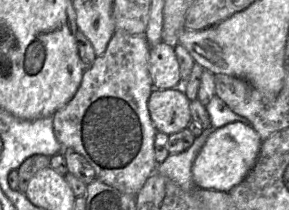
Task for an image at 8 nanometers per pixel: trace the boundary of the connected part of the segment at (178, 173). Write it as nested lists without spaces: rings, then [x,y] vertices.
[[[211,128],[204,130],[186,151],[170,154],[163,163],[157,166],[156,172],[176,182],[184,191],[194,190],[192,166],[212,131]]]

